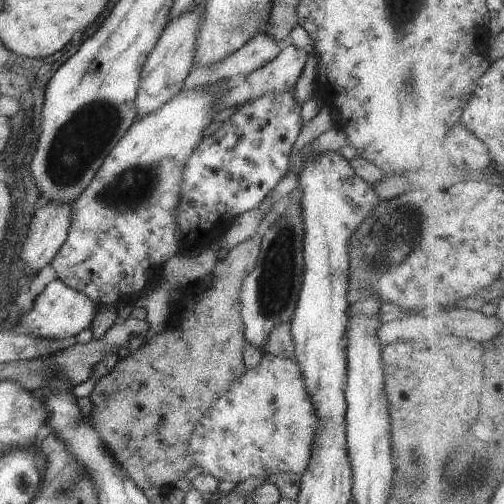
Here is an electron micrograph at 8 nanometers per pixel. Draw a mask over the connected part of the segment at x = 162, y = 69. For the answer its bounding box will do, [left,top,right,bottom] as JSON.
[135,2,204,119]

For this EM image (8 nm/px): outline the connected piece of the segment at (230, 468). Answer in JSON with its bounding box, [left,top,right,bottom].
[190,352,320,484]

